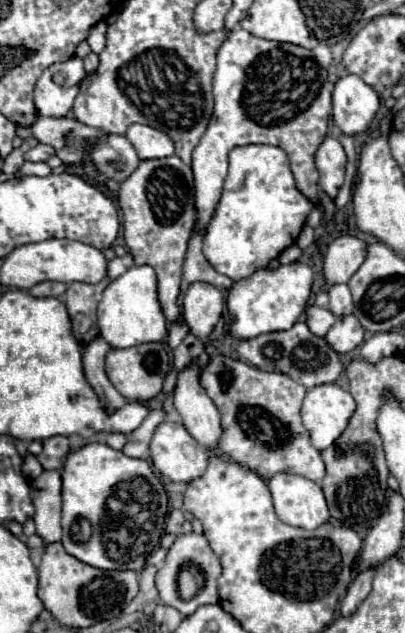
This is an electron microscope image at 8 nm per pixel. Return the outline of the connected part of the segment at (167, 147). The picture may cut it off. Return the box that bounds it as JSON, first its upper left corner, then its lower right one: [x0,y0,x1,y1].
[126,123,174,159]

